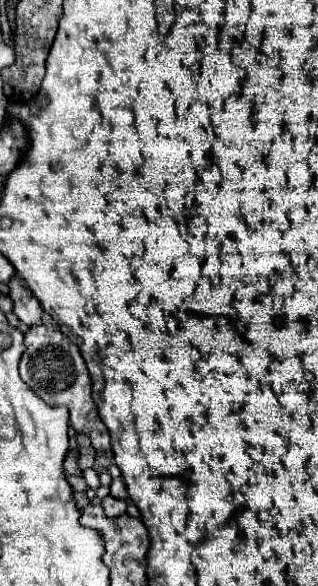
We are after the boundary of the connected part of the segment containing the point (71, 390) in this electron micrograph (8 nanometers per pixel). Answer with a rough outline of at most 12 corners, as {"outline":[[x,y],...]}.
{"outline":[[44,317],[24,335],[22,381],[110,449],[78,347]]}

